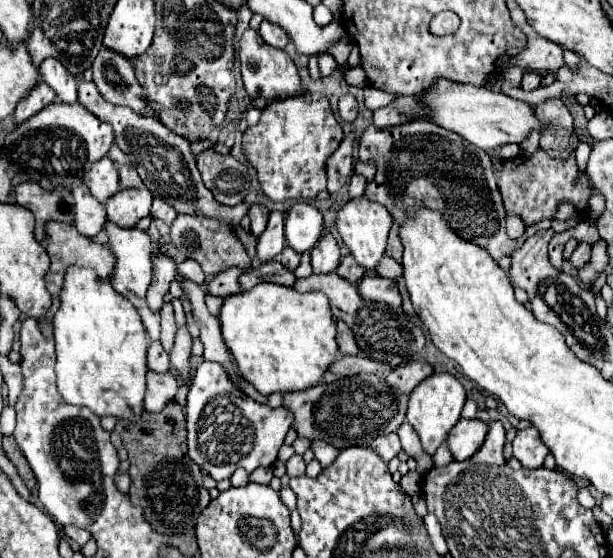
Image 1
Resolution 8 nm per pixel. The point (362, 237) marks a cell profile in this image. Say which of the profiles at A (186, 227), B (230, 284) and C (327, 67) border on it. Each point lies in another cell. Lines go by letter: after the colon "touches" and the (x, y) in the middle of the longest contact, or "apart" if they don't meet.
A: apart
B: apart
C: apart

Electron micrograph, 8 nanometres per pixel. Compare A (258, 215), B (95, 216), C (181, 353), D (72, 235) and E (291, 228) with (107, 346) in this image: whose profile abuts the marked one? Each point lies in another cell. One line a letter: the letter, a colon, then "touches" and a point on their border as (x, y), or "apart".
A: apart
B: apart
C: apart
D: touches (80, 266)
E: apart

